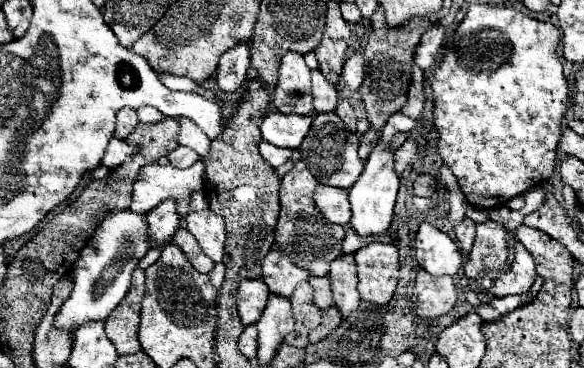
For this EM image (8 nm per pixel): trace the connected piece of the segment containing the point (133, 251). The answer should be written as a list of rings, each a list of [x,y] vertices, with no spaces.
[[[130,209],[110,211],[92,233],[90,241],[82,249],[82,257],[72,265],[70,277],[74,289],[70,299],[62,305],[54,327],[74,333],[80,325],[88,321],[106,319],[112,309],[124,299],[130,289],[132,271],[138,267],[140,259],[150,251],[150,235],[146,231],[146,215],[134,213]]]

